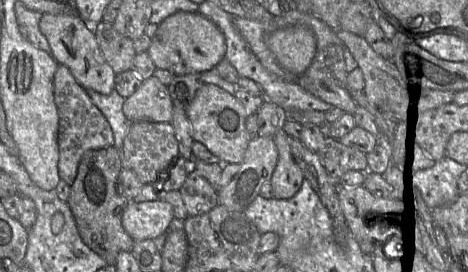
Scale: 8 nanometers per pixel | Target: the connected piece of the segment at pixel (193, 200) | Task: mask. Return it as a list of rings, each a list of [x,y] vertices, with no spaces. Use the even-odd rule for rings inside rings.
[[[193,169],[179,191],[189,217],[207,213],[219,204],[218,192]]]

